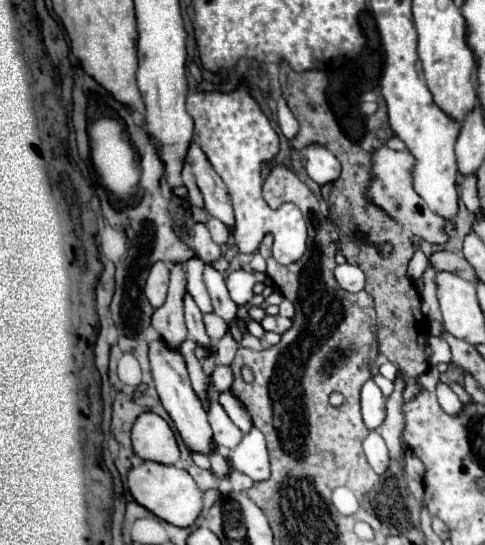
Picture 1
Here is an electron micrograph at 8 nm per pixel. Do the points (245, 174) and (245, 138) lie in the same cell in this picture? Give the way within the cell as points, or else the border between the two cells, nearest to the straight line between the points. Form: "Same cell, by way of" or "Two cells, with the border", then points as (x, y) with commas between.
Same cell, by way of (252, 147)

